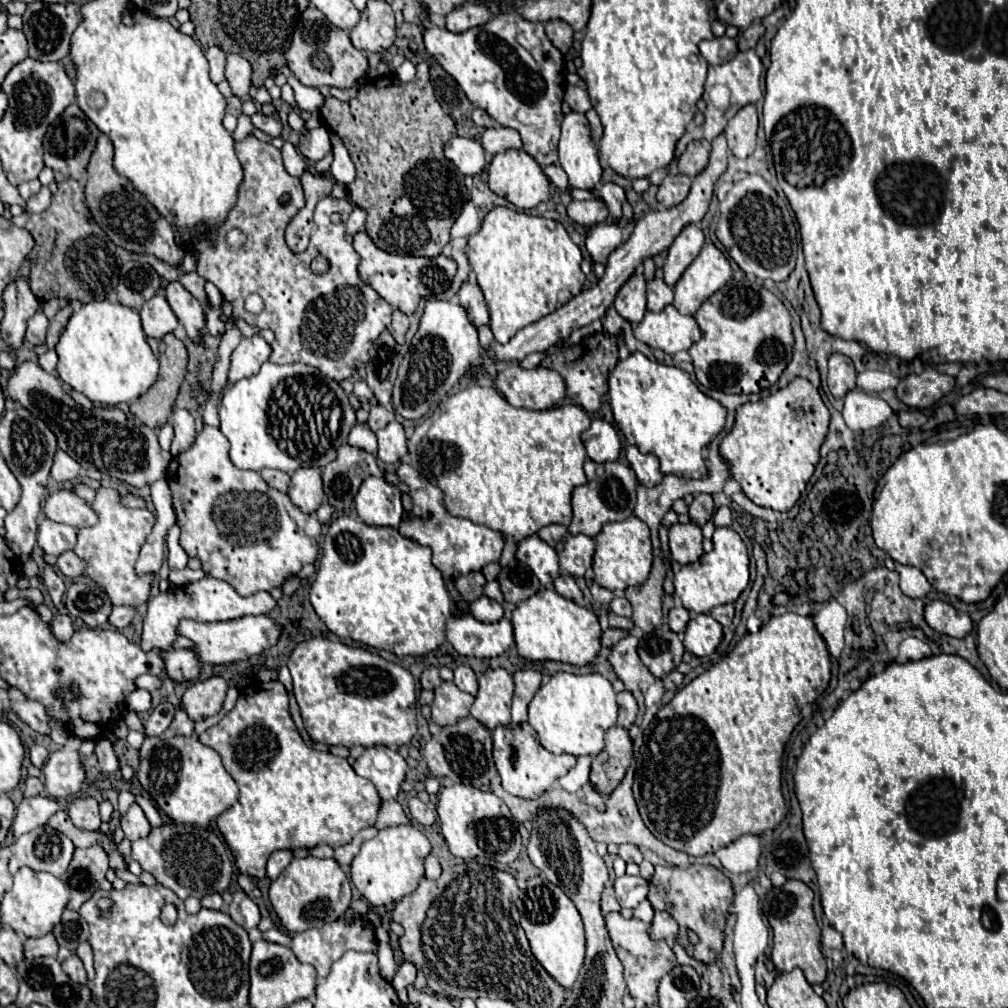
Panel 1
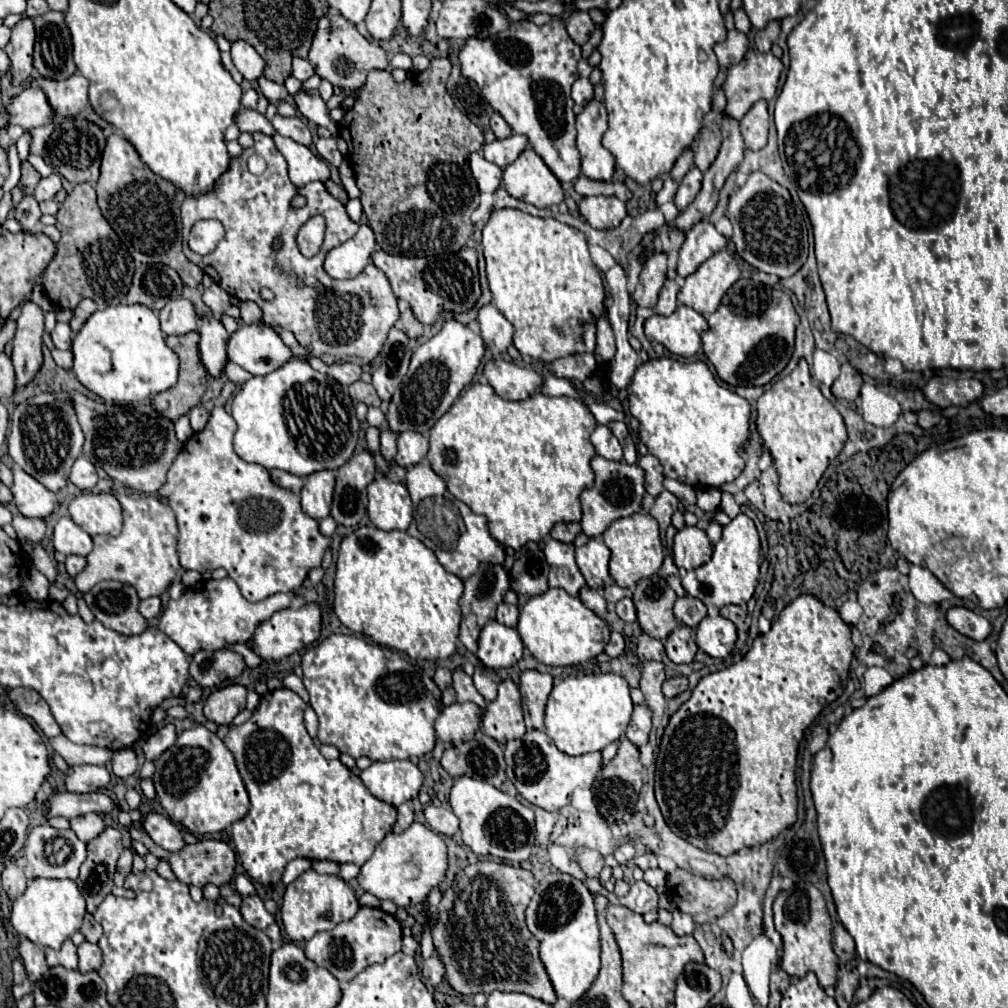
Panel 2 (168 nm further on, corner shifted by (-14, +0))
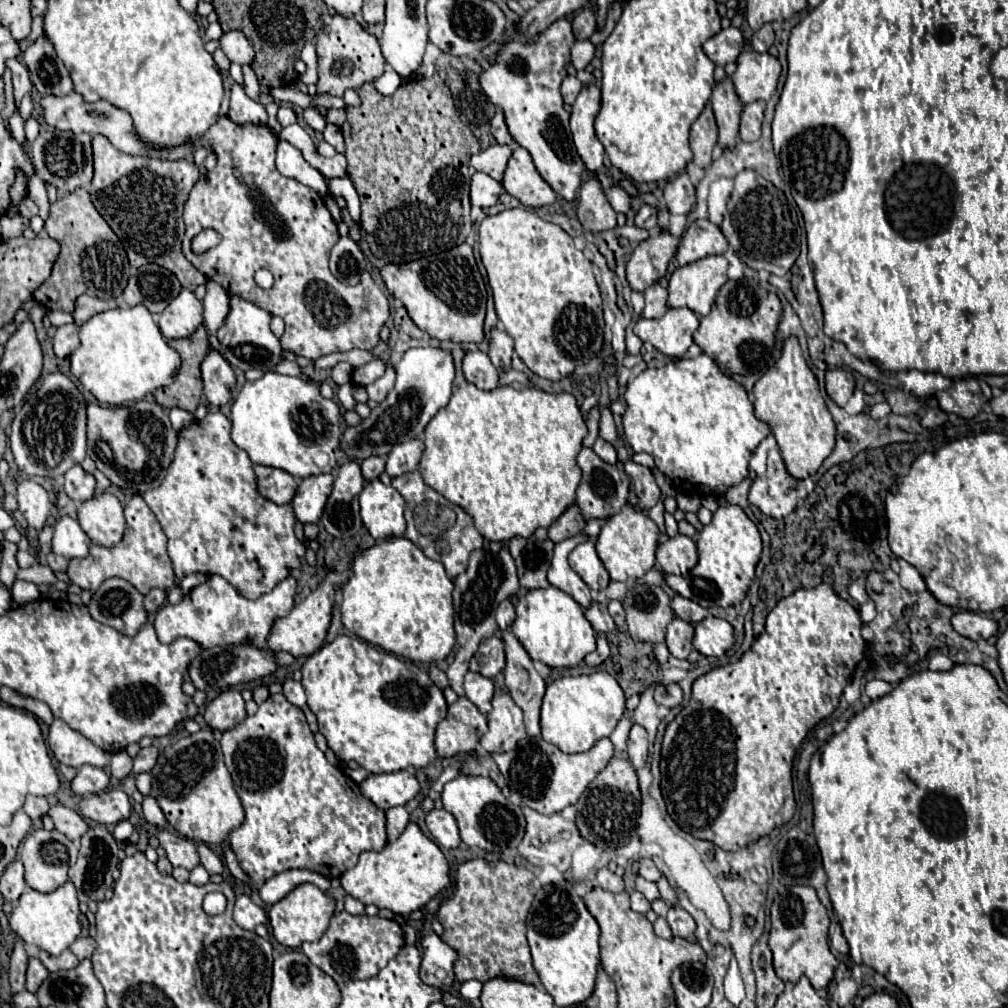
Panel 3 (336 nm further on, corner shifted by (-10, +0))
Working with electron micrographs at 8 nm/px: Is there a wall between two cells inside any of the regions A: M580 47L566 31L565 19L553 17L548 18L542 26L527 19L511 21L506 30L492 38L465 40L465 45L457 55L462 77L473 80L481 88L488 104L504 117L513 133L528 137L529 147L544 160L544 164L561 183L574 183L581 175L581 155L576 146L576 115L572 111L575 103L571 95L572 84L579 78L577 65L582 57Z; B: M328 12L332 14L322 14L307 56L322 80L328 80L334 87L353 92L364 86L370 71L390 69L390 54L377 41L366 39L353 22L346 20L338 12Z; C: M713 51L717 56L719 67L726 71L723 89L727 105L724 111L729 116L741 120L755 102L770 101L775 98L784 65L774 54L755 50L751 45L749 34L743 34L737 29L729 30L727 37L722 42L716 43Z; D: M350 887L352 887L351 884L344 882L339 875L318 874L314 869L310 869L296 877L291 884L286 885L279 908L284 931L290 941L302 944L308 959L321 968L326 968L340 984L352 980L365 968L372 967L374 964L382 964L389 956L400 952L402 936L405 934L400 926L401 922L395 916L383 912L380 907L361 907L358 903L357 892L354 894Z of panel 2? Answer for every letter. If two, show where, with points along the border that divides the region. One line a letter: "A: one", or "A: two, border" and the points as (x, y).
A: one
B: one
C: two, border (750, 44), (743, 57), (737, 63), (725, 69)
D: two, border (361, 907), (351, 918), (338, 923), (332, 929), (318, 931), (302, 944)

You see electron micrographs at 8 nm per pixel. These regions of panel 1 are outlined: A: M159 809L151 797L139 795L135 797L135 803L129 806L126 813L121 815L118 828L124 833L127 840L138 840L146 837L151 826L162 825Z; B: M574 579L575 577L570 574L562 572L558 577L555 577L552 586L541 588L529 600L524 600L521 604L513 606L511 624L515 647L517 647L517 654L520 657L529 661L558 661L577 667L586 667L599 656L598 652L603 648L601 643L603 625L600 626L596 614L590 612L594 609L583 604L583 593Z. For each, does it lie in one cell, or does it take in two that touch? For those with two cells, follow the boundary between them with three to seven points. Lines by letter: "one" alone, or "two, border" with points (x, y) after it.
A: two, border (134, 803), (141, 809), (151, 825)
B: two, border (552, 585), (561, 595), (582, 604)

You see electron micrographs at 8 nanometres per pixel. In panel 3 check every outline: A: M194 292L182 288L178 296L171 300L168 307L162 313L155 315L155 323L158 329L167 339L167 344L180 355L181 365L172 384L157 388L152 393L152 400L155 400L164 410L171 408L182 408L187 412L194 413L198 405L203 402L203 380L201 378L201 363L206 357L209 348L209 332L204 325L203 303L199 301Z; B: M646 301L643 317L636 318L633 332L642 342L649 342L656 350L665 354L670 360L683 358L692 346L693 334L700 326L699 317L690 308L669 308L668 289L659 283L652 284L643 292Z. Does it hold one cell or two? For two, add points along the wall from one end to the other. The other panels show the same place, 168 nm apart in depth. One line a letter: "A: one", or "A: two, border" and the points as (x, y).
A: two, border (203, 324), (185, 337), (167, 339)
B: two, border (668, 306), (659, 318), (642, 317)

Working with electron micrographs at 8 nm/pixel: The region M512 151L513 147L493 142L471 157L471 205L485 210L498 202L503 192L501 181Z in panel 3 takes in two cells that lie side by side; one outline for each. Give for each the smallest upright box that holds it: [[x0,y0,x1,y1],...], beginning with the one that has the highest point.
[[471,142,513,181],[469,171,503,210]]

